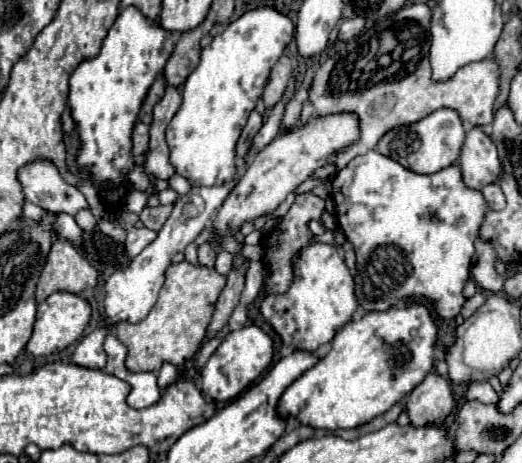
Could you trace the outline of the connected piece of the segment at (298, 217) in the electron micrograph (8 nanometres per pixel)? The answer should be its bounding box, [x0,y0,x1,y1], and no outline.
[260,192,326,296]

